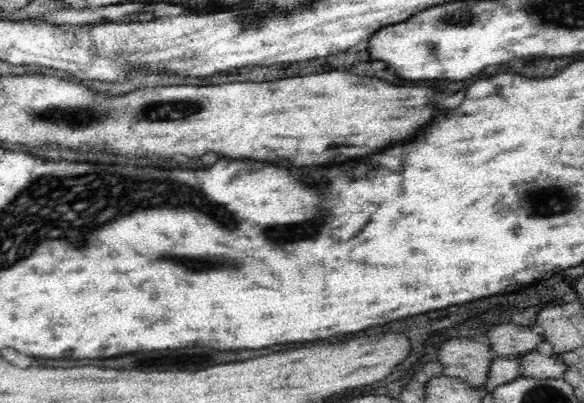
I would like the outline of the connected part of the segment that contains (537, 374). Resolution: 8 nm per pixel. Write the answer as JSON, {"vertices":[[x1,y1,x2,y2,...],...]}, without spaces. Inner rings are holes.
{"vertices":[[534,351,528,353,526,357,522,357,522,371,523,377,530,377,533,379,564,379,568,373,568,363,564,362,560,357,548,357]]}

